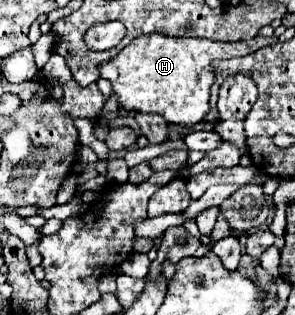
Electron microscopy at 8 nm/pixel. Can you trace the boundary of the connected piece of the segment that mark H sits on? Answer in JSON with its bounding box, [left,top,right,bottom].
[98,34,274,126]

